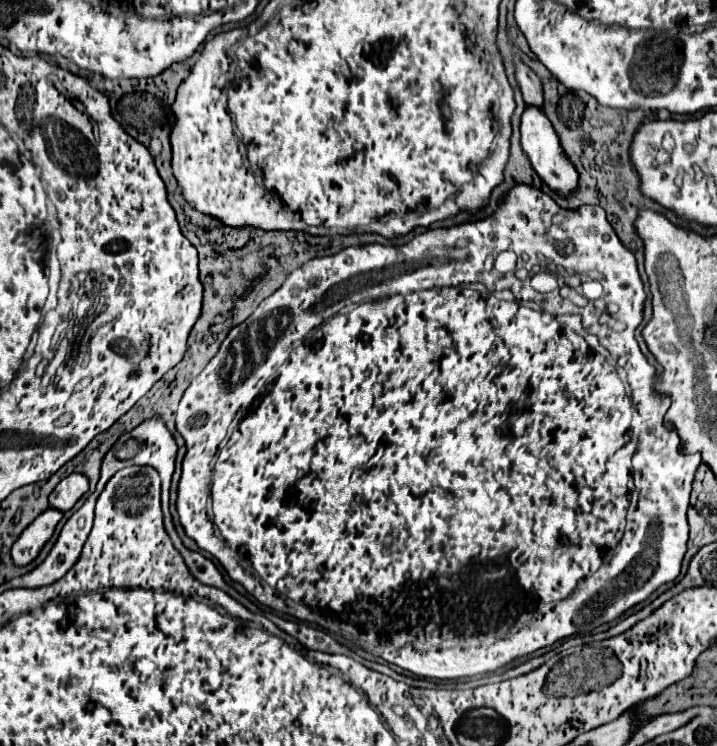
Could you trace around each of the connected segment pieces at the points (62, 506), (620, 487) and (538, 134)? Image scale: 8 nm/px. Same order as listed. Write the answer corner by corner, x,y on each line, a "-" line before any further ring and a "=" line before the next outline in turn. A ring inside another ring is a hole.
72,472
58,482
54,492
50,494
50,506
62,512
68,512
88,490
88,478
84,474
=
516,184
508,194
504,194
504,198
500,198
498,202
498,208
494,210
492,216
486,216
486,218
480,218
480,220
472,220
472,222
464,222
464,224
458,224
458,226
450,226
450,228
426,228
424,232
416,234
410,242
406,244
400,244
400,246
394,246
394,244
378,244
378,242
370,242
370,244
362,244
362,246
350,246
350,248
344,248
342,252
338,254
332,254
332,256
324,256
324,258
314,258
306,264
302,264
300,268
296,268
288,278
286,282
274,292
270,294
266,300
262,300
258,304
258,308
238,326
234,326
228,336
224,338
218,354
208,362
208,366
192,380
192,384
188,386
188,390
184,392
182,400
180,400
180,406
176,410
176,430
182,434
182,438
186,440
186,456
184,456
184,462
182,462
182,476
180,476
180,482
178,482
178,496
176,496
176,510
178,510
178,516
180,516
180,522
186,530
186,534
202,548
206,550
208,554
212,554
220,564
222,568
228,572
228,576
242,584
258,602
262,602
264,606
276,610
276,612
284,612
284,614
290,614
302,622
310,622
310,624
316,624
320,626
322,630
330,632
330,634
336,634
336,636
342,636
346,638
348,642
352,644
358,644
362,650
374,654
374,656
380,656
384,658
386,662
392,662
404,670
410,670
414,672
416,676
422,676
422,678
438,678
438,680
454,680
454,678
470,678
470,676
476,676
476,674
488,674
488,672
496,672
504,666
508,666
512,660
516,658
522,658
522,656
530,656
532,652
536,650
542,650
542,648
548,648
552,646
554,642
560,642
568,636
574,636
574,634
588,634
592,632
594,628
606,624
606,622
612,622
616,618
620,618
626,610
630,610
632,606
644,602
658,586
666,584
666,582
674,582
680,574
680,568
682,568
682,560
684,560
684,554
686,554
686,542
688,542
688,520
686,520
686,510
688,510
688,498
690,498
690,490
692,490
692,482
694,482
694,474
700,466
700,454
682,454
680,450
680,436
676,432
674,426
666,428
664,424
664,412
668,410
670,406
670,398
664,394
660,394
656,390
656,382
658,382
658,374
656,374
656,368
648,364
648,360
644,358
644,354
638,350
638,342
634,340
634,330
636,326
640,324
642,320
642,314
644,314
644,300
646,300
646,294
644,294
644,288
642,288
642,280
640,280
640,274
636,270
636,258
634,254
624,248
624,244
620,242
620,238
616,236
614,228
610,226
610,222
606,220
606,212
600,208
600,206
580,206
576,210
570,210
570,208
562,208
560,204
554,202
554,198
550,198
548,194
544,194
542,190
530,186
530,184
-
502,250
514,250
518,256
520,254
528,254
528,256
534,256
536,252
544,254
546,258
550,258
556,266
562,266
566,270
572,270
572,272
586,272
588,276
582,277
579,273
565,279
567,287
562,287
559,291
552,294
548,293
548,298
545,300
537,300
536,302
541,306
543,311
536,312
532,308
522,308
518,302
506,302
506,300
498,300
496,296
492,294
486,294
486,292
476,292
472,288
460,288
460,284
468,284
472,278
472,264
484,264
486,256
492,254
496,256
498,252
-
571,279
575,279
577,285
574,287
571,285
-
570,300
608,300
608,302
616,302
618,304
618,314
622,316
622,322
626,322
626,330
624,332
616,332
610,329
605,324
600,324
595,309
591,309
591,305
578,306
572,303
-
240,408
244,410
242,418
238,420
238,426
234,428
234,432
230,434
226,446
220,450
218,454
218,460
214,464
214,470
212,470
212,460
216,458
216,452
218,452
218,446
220,442
226,438
226,432
228,432
228,426
230,422
234,420
236,412
240,412
-
208,484
210,484
210,496
212,496
212,514
214,518
208,516
206,512
206,498
208,498
-
630,494
632,494
632,518
628,520
626,516
626,524
624,524
624,512
628,510
628,504
630,504
-
214,524
218,526
220,534
216,534
214,530
=
526,106
526,110
522,112
522,118
520,118
520,142
522,142
522,148
524,148
526,156
532,162
534,172
552,190
556,190
558,194
568,196
576,188
576,184
578,184
578,172
572,168
572,164
568,164
568,158
564,156
564,152
560,152
560,140
558,140
556,132
554,132
550,120
546,118
546,114
540,108

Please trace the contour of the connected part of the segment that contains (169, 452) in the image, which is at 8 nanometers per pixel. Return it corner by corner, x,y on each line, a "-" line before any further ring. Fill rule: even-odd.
162,420
142,422
138,428
124,434
112,446
112,450
106,454
104,460
108,462
104,462
102,476
114,476
120,468
130,466
130,464
144,464
144,466
156,468
162,478
162,510
168,512
168,488
170,488
170,478
172,478
174,462
176,462
176,442
-
130,438
134,438
140,444
140,452
132,460
118,460
116,450

